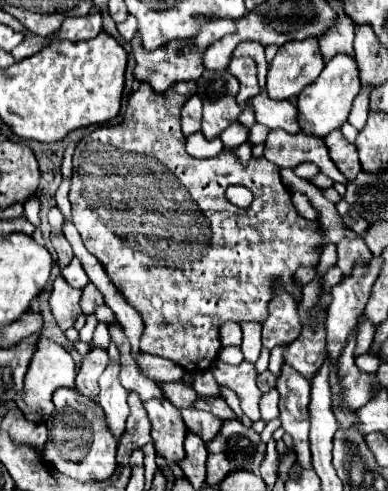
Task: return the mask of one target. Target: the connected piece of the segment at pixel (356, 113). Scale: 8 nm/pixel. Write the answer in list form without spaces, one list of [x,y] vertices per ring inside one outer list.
[[[362,91],[362,93],[356,95],[354,107],[352,107],[352,113],[350,113],[350,119],[348,119],[348,123],[354,125],[358,131],[366,125],[366,117],[368,117],[368,97],[370,97],[368,91]]]

